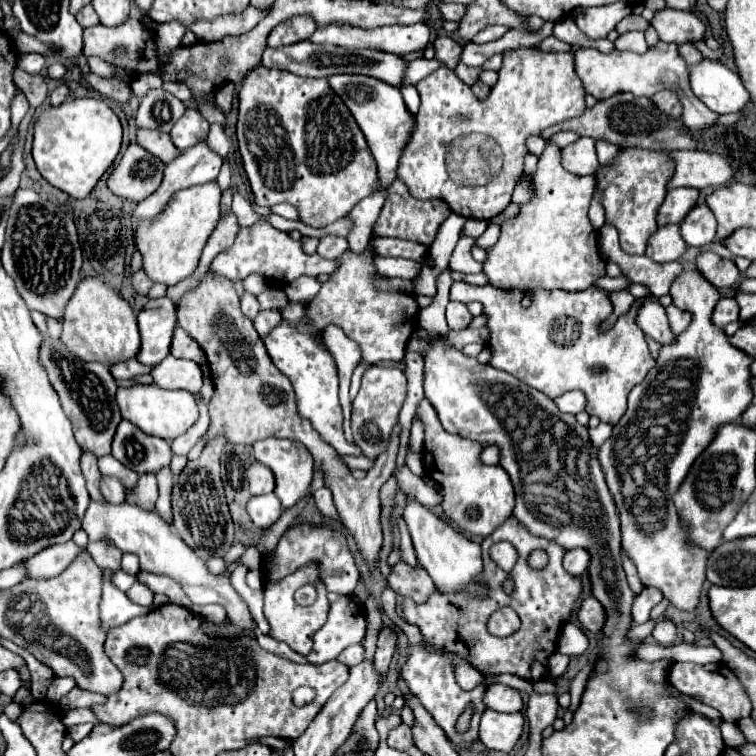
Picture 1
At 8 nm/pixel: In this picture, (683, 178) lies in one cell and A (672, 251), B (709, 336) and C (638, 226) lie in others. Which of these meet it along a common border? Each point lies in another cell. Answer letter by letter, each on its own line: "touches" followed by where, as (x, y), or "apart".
A: apart
B: apart
C: touches (674, 170)

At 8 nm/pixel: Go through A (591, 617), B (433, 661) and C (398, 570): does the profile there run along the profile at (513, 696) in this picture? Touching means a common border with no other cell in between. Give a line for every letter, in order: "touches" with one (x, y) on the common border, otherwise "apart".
A: apart
B: touches (483, 696)
C: apart

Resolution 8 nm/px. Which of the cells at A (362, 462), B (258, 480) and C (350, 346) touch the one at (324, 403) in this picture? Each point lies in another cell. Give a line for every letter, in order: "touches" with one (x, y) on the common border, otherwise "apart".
A: touches (350, 455)
B: apart
C: touches (338, 387)

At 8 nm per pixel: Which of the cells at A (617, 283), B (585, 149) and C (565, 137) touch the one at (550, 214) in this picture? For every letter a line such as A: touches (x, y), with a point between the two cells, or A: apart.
A: touches (597, 279)
B: touches (570, 170)
C: touches (555, 143)

